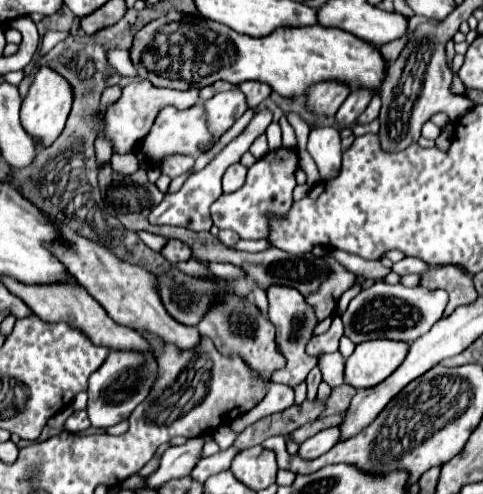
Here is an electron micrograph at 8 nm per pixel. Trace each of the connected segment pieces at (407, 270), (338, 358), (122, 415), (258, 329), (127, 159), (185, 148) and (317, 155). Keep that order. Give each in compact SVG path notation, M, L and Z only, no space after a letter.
M404 258L402 262L398 262L398 264L394 264L394 266L392 266L392 272L396 272L396 274L404 276L406 274L420 274L420 272L424 272L424 270L441 267L442 266L428 266L428 264L420 262L418 258Z
M332 352L332 354L324 354L318 360L320 372L322 372L322 380L330 386L330 388L338 388L344 380L344 358L340 352Z
M110 352L104 364L90 376L88 386L88 416L92 426L108 428L126 420L134 408L148 396L158 376L156 356L144 356L144 352Z
M228 294L228 296L224 296L222 306L214 306L202 318L202 322L196 328L200 330L200 334L208 336L222 354L238 354L238 356L242 356L266 380L270 380L270 376L272 376L274 370L278 370L278 368L282 368L286 364L284 356L276 352L274 326L254 306L252 300L242 300L242 298L234 296L234 294Z
M124 154L124 156L112 156L112 160L110 160L110 164L112 164L112 168L118 172L118 174L126 174L126 176L130 176L130 174L134 174L138 168L140 168L138 164L138 160L136 160L136 156L134 154Z
M200 104L194 106L194 108L188 108L188 110L176 110L174 106L170 106L170 108L164 108L164 110L158 114L152 130L150 130L148 136L142 140L142 148L140 148L140 150L144 152L144 156L148 158L148 162L150 162L152 166L158 166L158 164L162 162L162 158L164 158L164 156L170 156L170 154L198 156L198 154L200 154L198 146L204 144L204 142L210 142L210 138L212 138L212 136L210 136L208 128L206 128L204 110L202 110Z
M326 126L314 128L308 136L306 150L314 158L322 180L330 180L340 172L342 148L340 148L340 134L336 128L326 128Z

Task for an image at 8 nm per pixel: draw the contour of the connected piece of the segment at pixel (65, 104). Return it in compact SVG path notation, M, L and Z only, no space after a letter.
M40 68L28 88L28 94L26 98L22 100L22 108L20 108L20 122L22 122L22 128L28 132L28 136L34 138L34 142L40 144L40 148L48 148L48 144L52 144L66 120L68 120L68 112L70 112L70 106L72 106L72 88L70 84L58 76L56 72L52 72L50 68Z

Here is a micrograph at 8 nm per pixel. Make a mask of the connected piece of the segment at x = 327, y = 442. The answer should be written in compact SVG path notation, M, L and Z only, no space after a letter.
M328 428L328 430L318 432L316 436L308 438L306 442L302 442L298 454L306 460L312 460L312 458L322 456L324 452L328 452L338 442L340 442L340 428Z

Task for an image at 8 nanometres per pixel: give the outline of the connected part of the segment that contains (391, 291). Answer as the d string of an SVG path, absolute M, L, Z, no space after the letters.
M382 280L374 282L370 288L362 290L352 302L348 304L342 322L344 322L344 334L354 342L366 342L376 338L386 340L398 340L412 344L416 338L426 334L444 314L448 302L448 294L444 290L428 290L422 286L406 288L402 284L384 284Z

